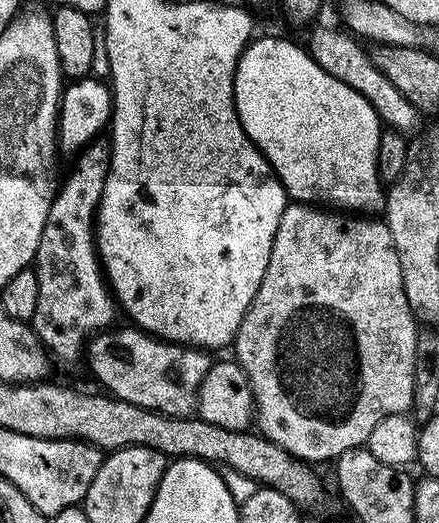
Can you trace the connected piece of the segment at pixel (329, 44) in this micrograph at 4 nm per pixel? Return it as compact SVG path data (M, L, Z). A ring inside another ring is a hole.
M318 28L311 34L310 44L308 43L311 58L324 71L332 74L332 78L340 78L340 82L352 86L352 90L356 90L361 96L368 98L368 102L376 110L383 125L403 134L411 134L410 132L416 131L418 118L420 118L419 108L412 106L412 102L408 102L408 98L404 98L404 94L400 94L400 90L396 90L396 86L392 86L392 82L386 77L385 72L380 71L370 60L370 55L366 50L362 50L363 45L349 31L339 28Z

